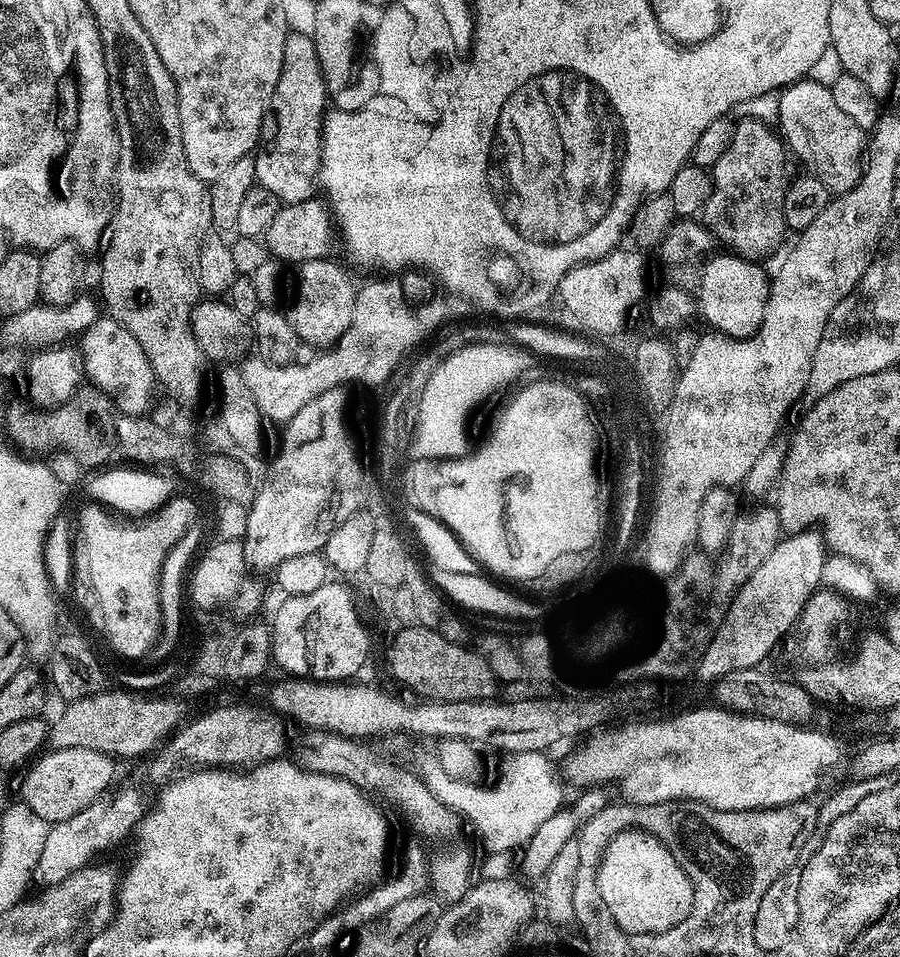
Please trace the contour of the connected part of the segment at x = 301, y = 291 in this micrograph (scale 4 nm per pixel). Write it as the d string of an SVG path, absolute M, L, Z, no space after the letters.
M330 258L311 260L299 265L300 281L296 284L297 300L286 315L294 334L301 344L310 344L313 349L327 350L346 334L350 326L350 314L354 314L354 298L357 285L352 284L347 274Z

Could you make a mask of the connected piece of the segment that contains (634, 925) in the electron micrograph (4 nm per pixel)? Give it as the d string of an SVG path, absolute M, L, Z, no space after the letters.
M639 830L619 832L604 849L596 885L614 922L630 934L658 934L678 926L692 905L692 883L674 854L656 836Z

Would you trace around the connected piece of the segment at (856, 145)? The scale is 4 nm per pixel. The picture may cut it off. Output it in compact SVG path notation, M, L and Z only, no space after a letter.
M805 78L783 89L779 97L779 116L776 124L789 151L796 154L797 158L806 166L805 171L818 178L829 190L829 193L839 194L852 189L860 180L863 172L866 134L863 128L854 122L854 118L849 117L839 109L831 87Z

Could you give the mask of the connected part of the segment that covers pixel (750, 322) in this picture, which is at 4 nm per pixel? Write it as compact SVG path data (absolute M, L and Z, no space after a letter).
M735 254L723 255L704 264L704 273L700 276L698 312L701 317L704 315L708 319L709 329L745 340L762 326L770 291L770 276L764 273L763 263Z

